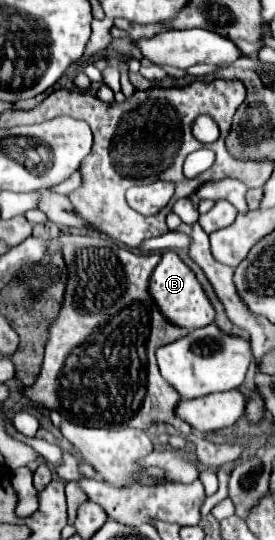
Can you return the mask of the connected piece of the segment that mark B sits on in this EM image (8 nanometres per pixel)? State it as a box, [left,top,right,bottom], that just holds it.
[149,251,215,329]

